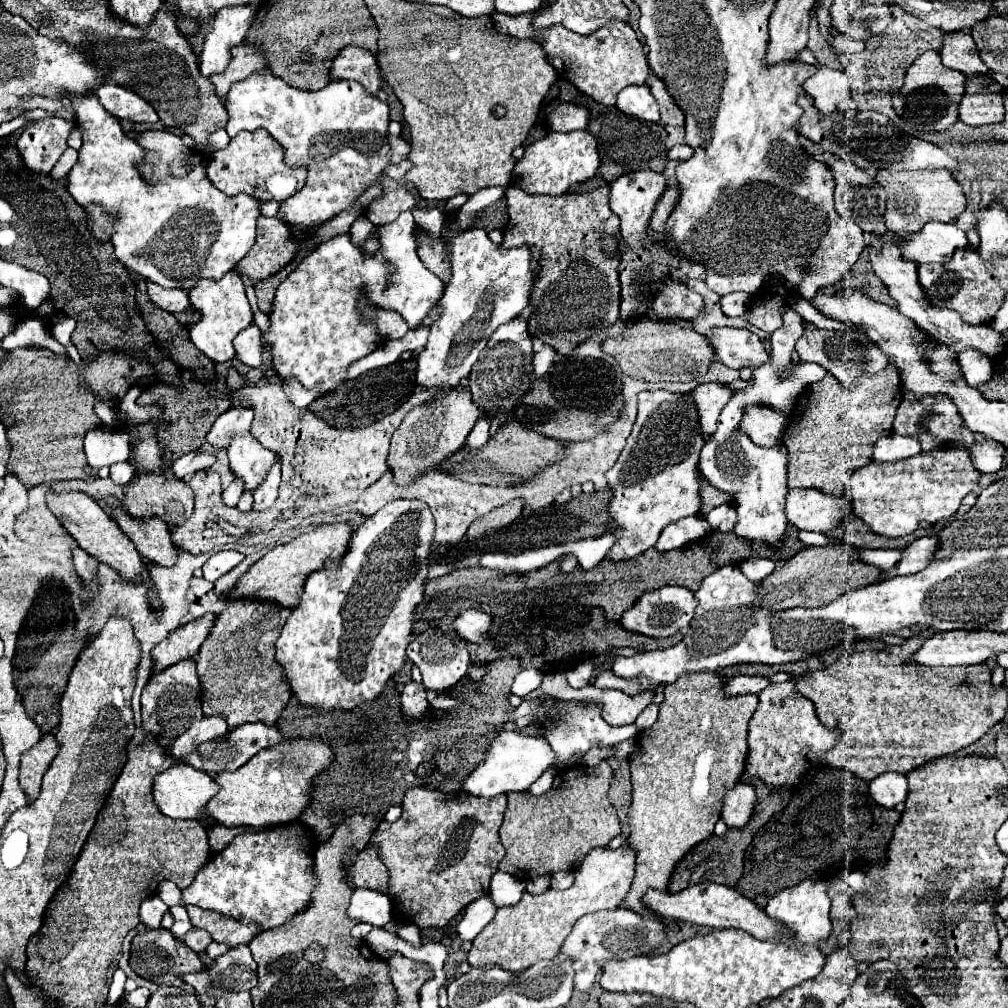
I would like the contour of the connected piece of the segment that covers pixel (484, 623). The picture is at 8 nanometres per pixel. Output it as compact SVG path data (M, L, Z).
M476 609L464 611L454 621L454 629L460 635L464 635L464 639L468 639L472 643L478 643L478 645L486 643L490 627L492 627L492 617L486 615L486 613L480 613Z

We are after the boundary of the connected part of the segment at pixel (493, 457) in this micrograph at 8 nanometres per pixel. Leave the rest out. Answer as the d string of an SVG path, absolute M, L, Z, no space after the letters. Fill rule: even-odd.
M514 421L500 427L500 431L492 435L490 441L478 453L468 455L468 451L462 447L456 455L450 455L448 467L444 467L444 473L450 473L468 483L508 487L508 485L518 485L528 481L538 471L544 471L562 459L564 459L564 445L560 441L544 437L532 429L526 429L518 421Z

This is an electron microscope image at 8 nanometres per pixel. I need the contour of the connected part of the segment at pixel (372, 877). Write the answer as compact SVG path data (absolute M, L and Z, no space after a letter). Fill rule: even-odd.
M366 847L366 849L358 851L356 861L352 863L352 867L348 871L354 877L356 887L366 887L366 889L374 889L378 893L386 893L388 871L386 871L384 863L380 863L376 849Z

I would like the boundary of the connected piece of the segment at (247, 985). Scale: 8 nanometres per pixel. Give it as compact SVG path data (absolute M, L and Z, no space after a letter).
M238 945L218 957L214 965L200 973L188 973L182 979L204 1001L216 1001L222 993L240 993L256 987L258 973L248 945Z

